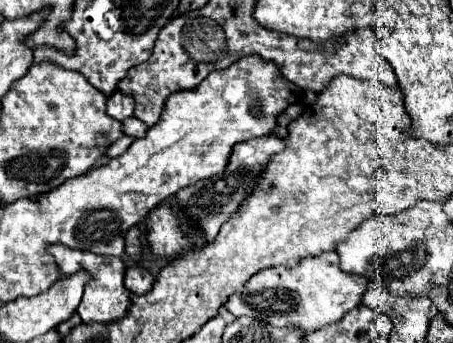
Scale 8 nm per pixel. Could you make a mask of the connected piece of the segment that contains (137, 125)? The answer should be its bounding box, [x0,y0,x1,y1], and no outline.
[123,116,149,138]

